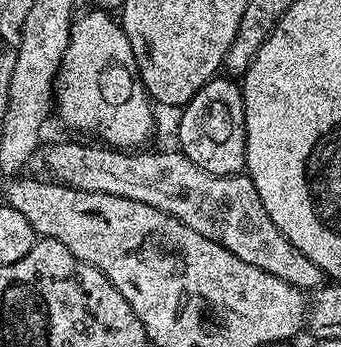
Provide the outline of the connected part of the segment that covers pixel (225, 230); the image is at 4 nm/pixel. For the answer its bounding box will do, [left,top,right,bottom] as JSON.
[40,141,324,291]

